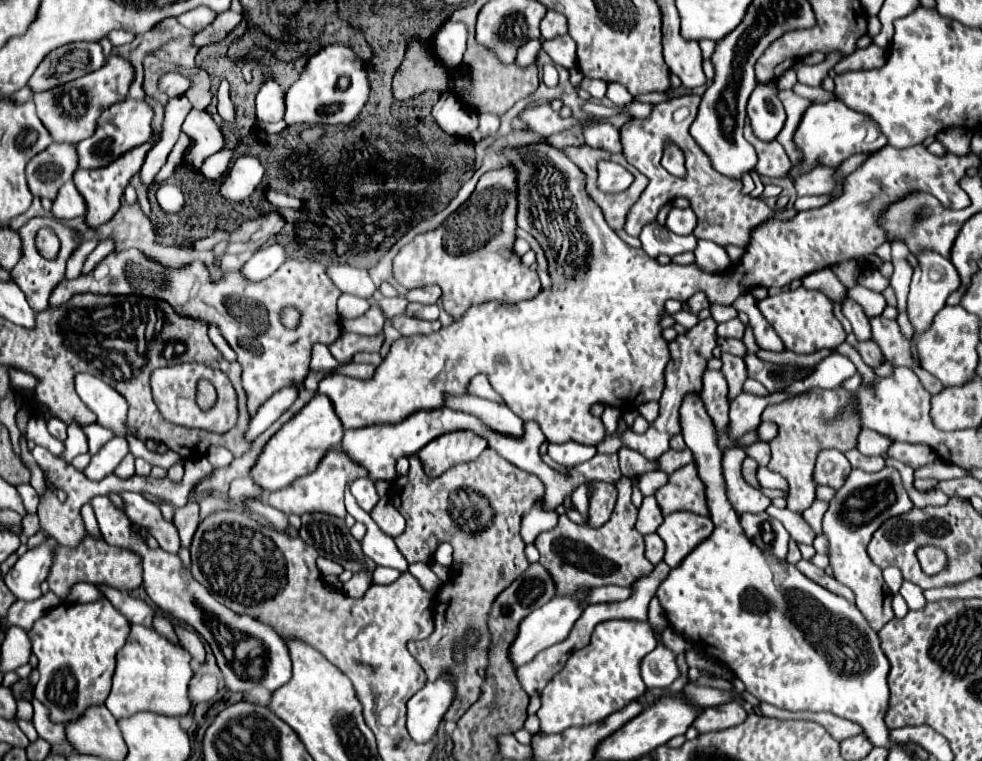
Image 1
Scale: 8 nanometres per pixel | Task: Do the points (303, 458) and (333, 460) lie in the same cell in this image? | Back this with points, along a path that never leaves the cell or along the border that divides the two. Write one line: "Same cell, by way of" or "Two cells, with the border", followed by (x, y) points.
Two cells, with the border (265, 492), (271, 493), (279, 491), (281, 488), (289, 487), (298, 477), (309, 475), (314, 471), (320, 459), (329, 450), (340, 448)

